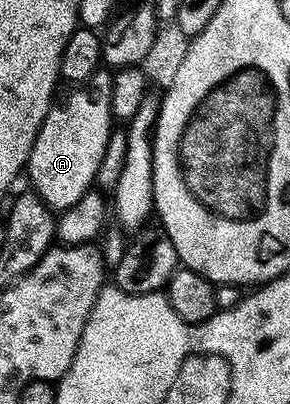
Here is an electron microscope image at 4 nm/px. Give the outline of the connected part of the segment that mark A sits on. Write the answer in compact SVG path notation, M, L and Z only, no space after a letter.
M101 68L88 79L77 85L64 99L53 101L48 107L48 114L44 117L42 128L34 140L34 148L28 157L26 178L32 181L31 189L53 212L70 208L77 200L82 200L88 190L93 189L98 164L102 164L102 156L106 156L106 144L114 129L114 119L110 108L110 92L112 91L112 74Z

